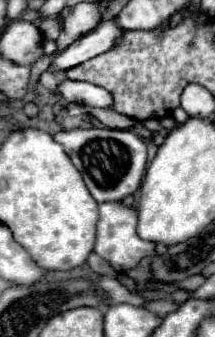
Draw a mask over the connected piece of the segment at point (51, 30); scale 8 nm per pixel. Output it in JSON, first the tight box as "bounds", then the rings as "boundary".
{"bounds":[39,18,61,40],"boundary":[[[45,18],[39,28],[41,28],[41,32],[43,32],[43,36],[45,36],[47,40],[55,40],[55,38],[59,36],[61,22],[59,22],[57,18]]]}

